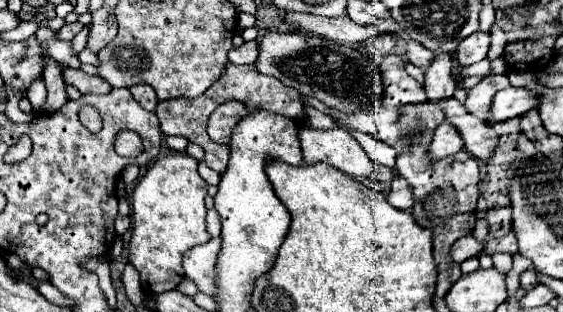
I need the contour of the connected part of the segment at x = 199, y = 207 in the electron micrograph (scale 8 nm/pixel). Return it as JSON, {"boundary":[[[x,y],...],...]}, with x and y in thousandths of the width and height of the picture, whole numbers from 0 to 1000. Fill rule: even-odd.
{"boundary":[[[327,487],[281,506],[242,590],[234,622],[234,756],[227,782],[227,833],[249,872],[256,936],[288,942],[309,929],[327,891],[327,808],[373,769],[362,712],[366,609],[369,590],[352,558],[352,519]]]}

